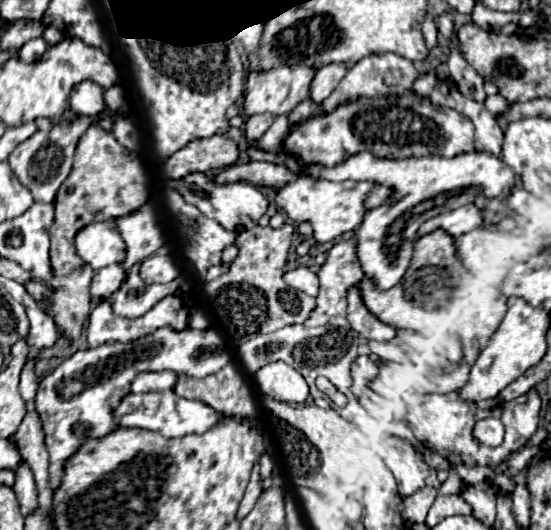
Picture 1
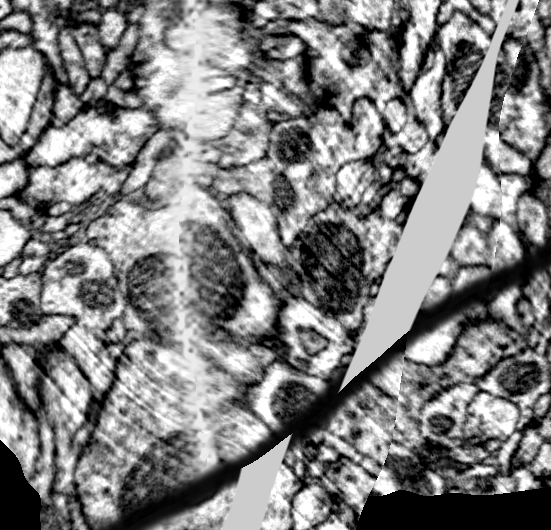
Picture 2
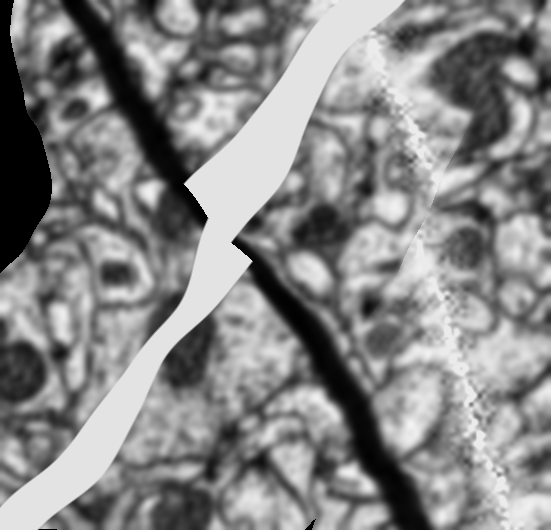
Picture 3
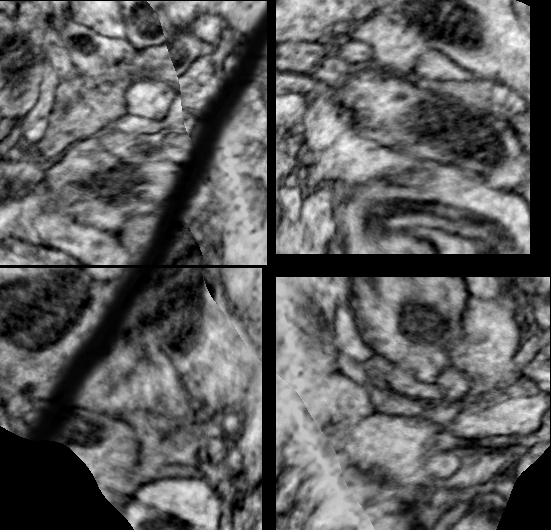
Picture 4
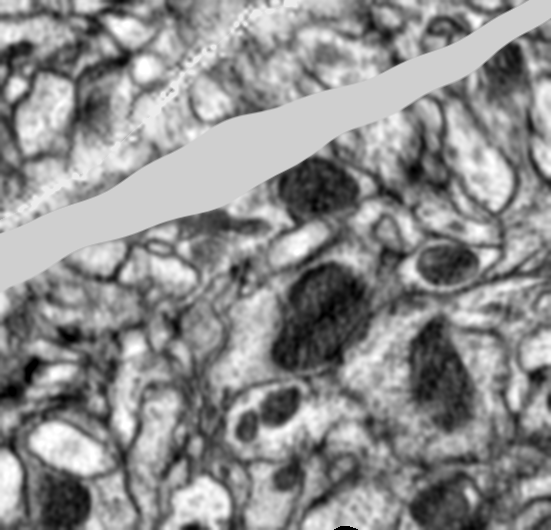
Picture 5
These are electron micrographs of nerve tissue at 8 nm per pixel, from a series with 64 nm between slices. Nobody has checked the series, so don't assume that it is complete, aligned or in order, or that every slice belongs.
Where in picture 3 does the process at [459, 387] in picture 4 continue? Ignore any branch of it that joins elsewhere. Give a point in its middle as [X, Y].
[513, 293]

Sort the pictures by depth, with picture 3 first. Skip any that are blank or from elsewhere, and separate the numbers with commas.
3, 5, 2, 4, 1

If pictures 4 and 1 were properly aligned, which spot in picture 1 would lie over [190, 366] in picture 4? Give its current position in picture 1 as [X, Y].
[323, 478]

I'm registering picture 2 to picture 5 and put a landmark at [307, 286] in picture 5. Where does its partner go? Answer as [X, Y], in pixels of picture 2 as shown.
[216, 251]

